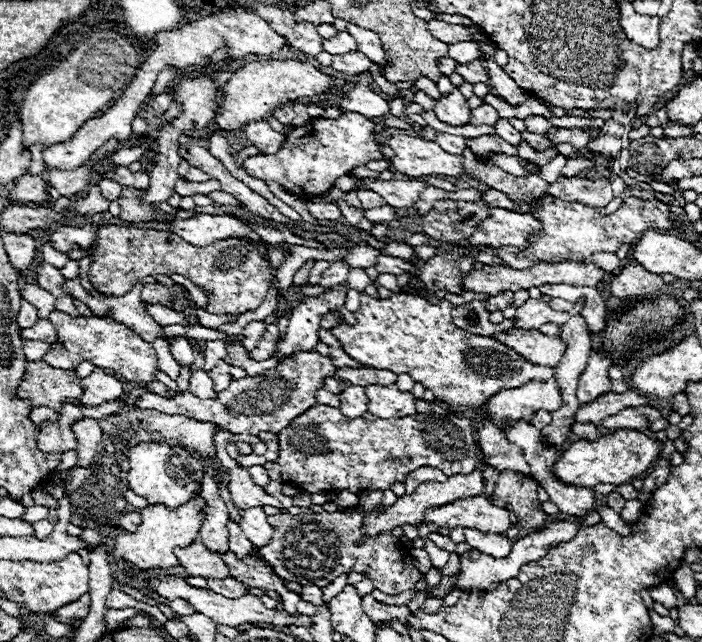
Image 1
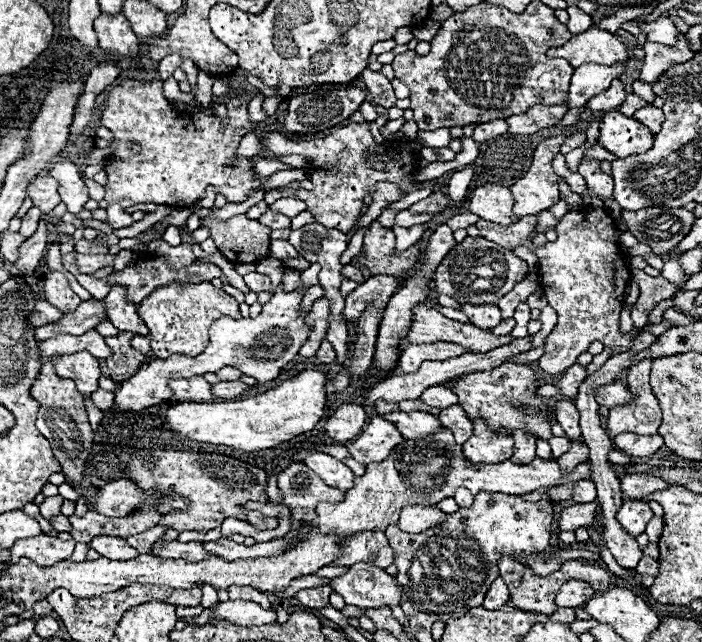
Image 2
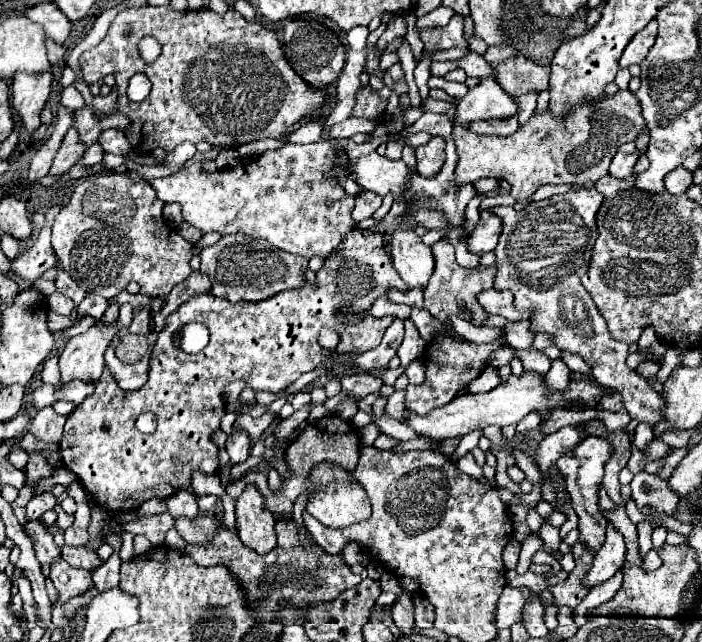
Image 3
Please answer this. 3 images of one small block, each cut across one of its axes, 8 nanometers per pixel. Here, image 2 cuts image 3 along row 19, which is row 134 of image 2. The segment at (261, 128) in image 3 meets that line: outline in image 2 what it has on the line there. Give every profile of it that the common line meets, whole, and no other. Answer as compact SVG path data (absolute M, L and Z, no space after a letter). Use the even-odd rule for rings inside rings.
M126 80L120 86L116 86L104 102L104 110L102 110L102 126L110 128L114 132L114 142L116 148L114 152L106 158L106 174L108 174L108 182L106 182L106 202L108 204L120 204L120 206L134 206L134 204L168 204L174 208L192 208L198 200L204 198L206 186L216 186L218 194L224 194L228 202L242 202L248 198L250 190L260 186L258 176L254 174L250 160L236 160L232 168L224 168L234 160L236 148L242 140L244 134L254 132L256 124L248 120L248 102L250 96L232 96L228 100L228 116L230 122L226 128L220 126L220 118L218 116L208 116L208 112L204 112L204 108L196 108L196 110L186 110L182 112L178 118L172 114L170 110L170 102L164 98L162 88L160 88L160 80L154 82L134 82L134 80ZM136 142L142 146L140 154L134 154L130 150L130 144Z

